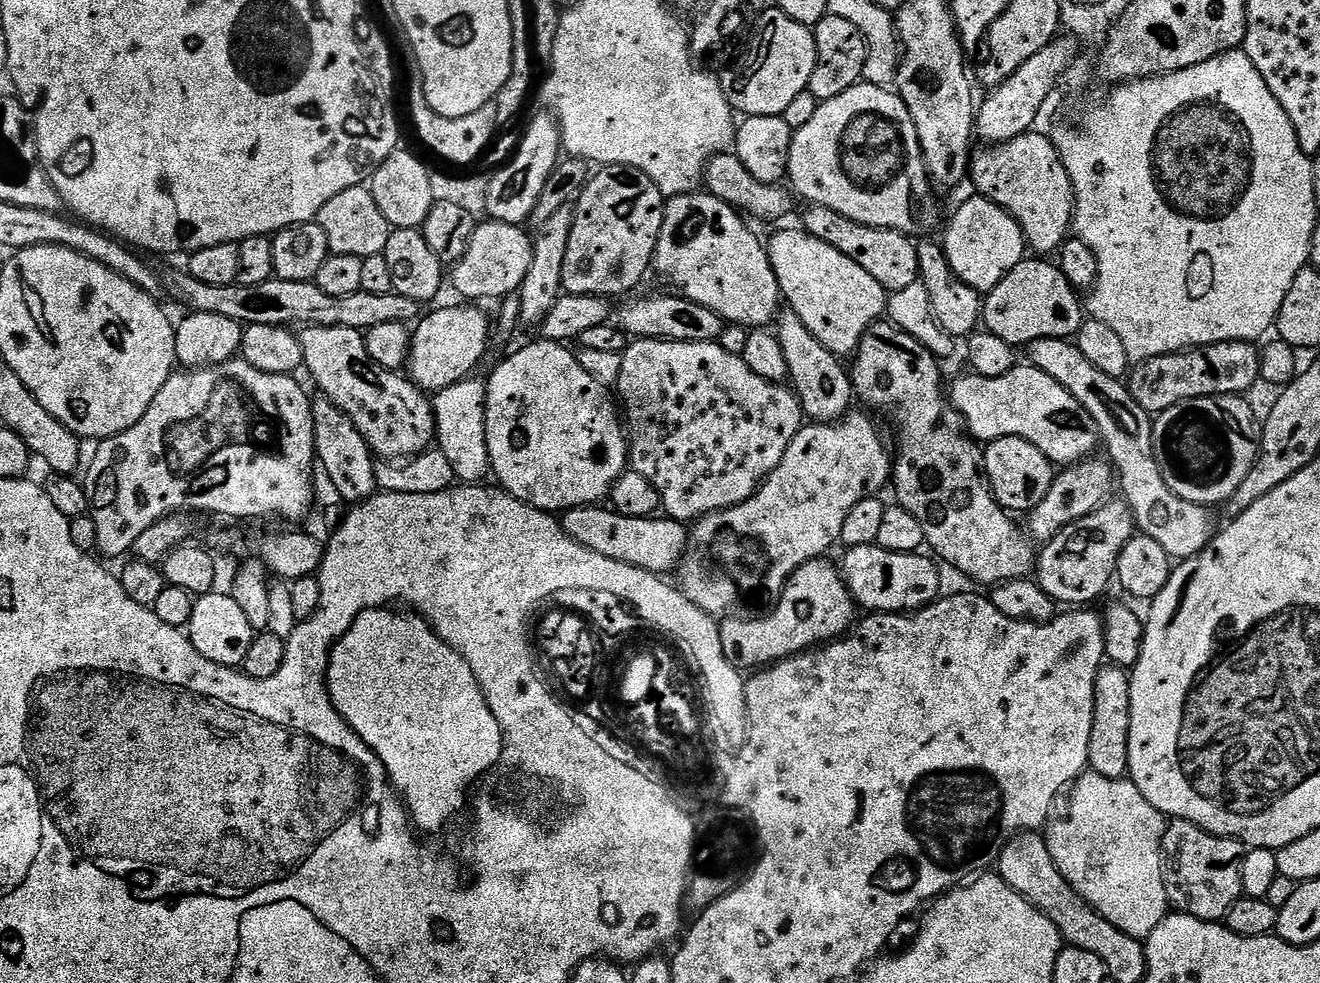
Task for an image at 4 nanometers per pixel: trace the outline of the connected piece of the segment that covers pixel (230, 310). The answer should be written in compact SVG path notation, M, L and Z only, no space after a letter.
M187 271L163 273L162 288L176 300L181 300L192 312L222 314L241 326L346 326L359 332L367 333L369 328L382 326L382 322L408 324L421 315L421 305L414 298L406 298L397 292L390 294L366 294L355 292L346 294L346 298L334 298L317 286L313 281L290 282L289 280L271 279L258 282L258 286L206 286L198 278L189 276Z

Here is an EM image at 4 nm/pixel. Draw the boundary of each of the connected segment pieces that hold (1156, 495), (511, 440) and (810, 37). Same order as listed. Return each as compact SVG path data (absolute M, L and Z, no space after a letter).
M1042 338L1027 345L1026 352L1032 359L1029 360L1031 367L1050 374L1050 378L1061 384L1084 407L1086 414L1094 418L1103 447L1108 447L1107 459L1118 477L1118 492L1124 495L1121 496L1123 503L1131 510L1139 535L1154 538L1176 562L1189 560L1206 550L1218 531L1218 524L1212 521L1208 513L1211 511L1205 505L1186 502L1186 498L1178 498L1178 494L1166 486L1166 478L1162 478L1154 454L1153 417L1134 402L1131 387L1124 380L1102 374L1072 340Z
M543 338L537 339L537 344L528 344L525 348L520 348L517 350L513 356L508 356L496 369L492 372L492 377L487 377L486 387L488 389L488 397L486 398L486 446L488 447L488 462L490 465L491 475L494 477L496 475L495 483L499 487L503 488L505 492L509 492L514 498L518 498L522 502L526 502L531 506L531 508L537 508L539 512L547 512L549 514L563 514L569 512L572 508L587 508L589 506L599 505L601 502L607 501L609 499L614 482L621 476L623 472L629 467L628 462L628 442L629 439L626 435L625 425L622 423L621 413L618 411L617 405L614 403L612 405L612 400L608 397L609 389L605 385L601 384L599 381L595 380L594 377L587 373L586 370L582 368L579 364L579 358L575 351L568 349L571 347L565 346L563 343L557 342L555 340L545 340Z
M775 6L769 8L769 12L761 14L760 21L756 24L756 37L752 40L752 48L757 52L756 73L745 82L741 92L734 92L734 90L728 92L728 101L732 109L737 113L744 112L740 114L745 117L783 116L786 106L790 106L790 102L794 102L794 98L798 98L798 94L808 91L810 74L814 74L816 65L815 31L807 24L794 22L794 18L790 18L782 9Z

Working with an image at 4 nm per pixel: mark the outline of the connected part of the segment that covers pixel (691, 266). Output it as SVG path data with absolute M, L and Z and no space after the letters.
M706 190L673 196L664 205L664 221L656 243L654 268L677 288L677 293L692 303L706 306L706 309L712 310L724 322L740 324L749 330L764 330L777 319L782 308L782 297L765 241L760 241L748 229L747 223L749 221L737 209L714 198Z

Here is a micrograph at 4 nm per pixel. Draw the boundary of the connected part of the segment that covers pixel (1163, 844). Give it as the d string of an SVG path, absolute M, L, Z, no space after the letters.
M1172 820L1171 823L1165 827L1164 836L1160 839L1160 847L1162 849L1162 867L1164 869L1164 885L1166 886L1166 894L1168 895L1169 905L1177 913L1187 914L1198 918L1199 920L1211 920L1213 922L1220 922L1227 917L1230 906L1234 906L1234 902L1238 902L1240 897L1244 895L1242 890L1242 862L1244 861L1244 853L1246 851L1245 845L1238 840L1231 840L1229 836L1215 836L1206 830L1202 830L1198 826L1194 826L1185 820Z

